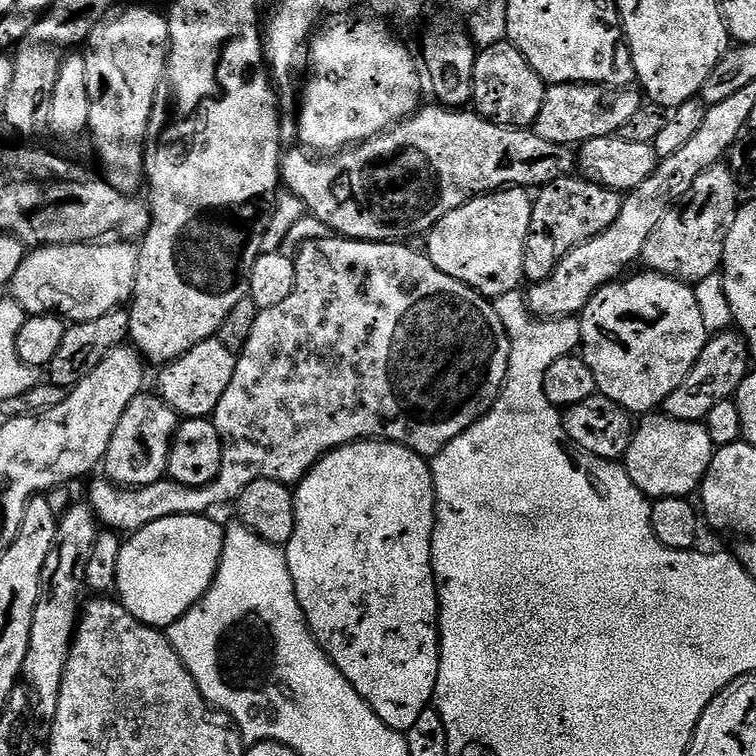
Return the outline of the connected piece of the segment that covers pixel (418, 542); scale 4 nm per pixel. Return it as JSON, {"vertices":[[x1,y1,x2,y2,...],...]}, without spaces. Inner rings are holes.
{"vertices":[[358,440,327,452,310,469,304,479,294,488,296,502,296,521,294,534,286,545,288,569,294,582,298,602,302,606,304,621,324,648,324,653,342,670,342,674,358,690,365,700,396,732,408,733,415,720,433,703,438,682,438,662,440,661,440,607,436,597,436,579,432,573,432,531,436,525,436,491,432,481,429,461,414,450,401,444,390,444,386,440]]}

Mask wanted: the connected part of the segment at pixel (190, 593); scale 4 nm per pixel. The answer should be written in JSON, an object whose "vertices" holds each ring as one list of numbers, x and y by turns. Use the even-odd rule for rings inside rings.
{"vertices":[[204,514,162,518,131,533,121,543,115,591,132,617,164,630,203,599,216,576,224,549,223,525,212,518]]}

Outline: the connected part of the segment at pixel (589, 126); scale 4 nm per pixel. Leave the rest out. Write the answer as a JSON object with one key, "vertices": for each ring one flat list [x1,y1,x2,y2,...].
{"vertices":[[553,84,545,91,542,98,542,108,538,110,538,118,534,125,534,131,538,138,546,138,546,142,554,142,555,144,566,144,569,146,579,146,585,140,593,140,594,138,602,138,603,136,614,136,619,133,622,126,626,126,626,122,630,122,630,118,634,118,634,114,638,114,638,110,642,106,642,96,639,91,636,92,608,92,609,90,603,84]]}

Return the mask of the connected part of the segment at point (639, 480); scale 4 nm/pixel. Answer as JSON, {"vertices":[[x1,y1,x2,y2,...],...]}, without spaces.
{"vertices":[[648,414,641,420,644,421,635,425,632,441,622,461,634,486,649,498,691,497,704,481,714,451,712,439,703,423,675,420,673,416,663,414]]}

